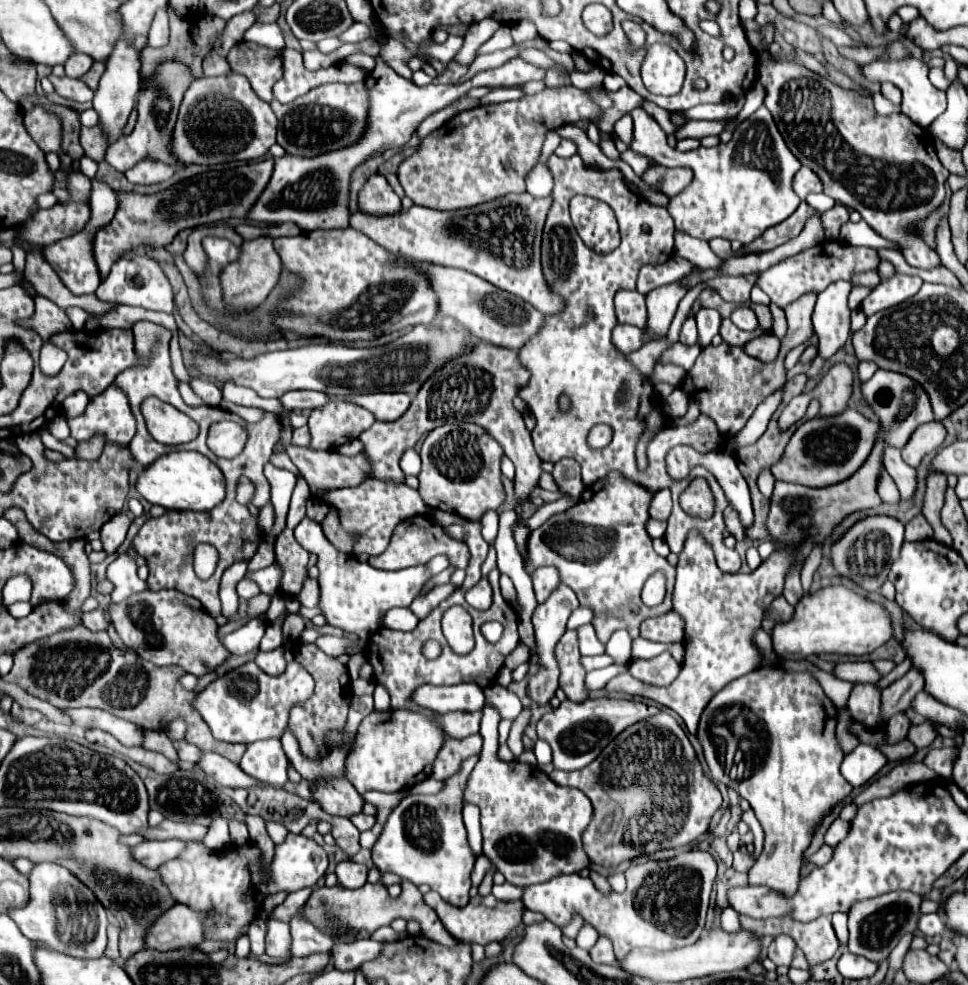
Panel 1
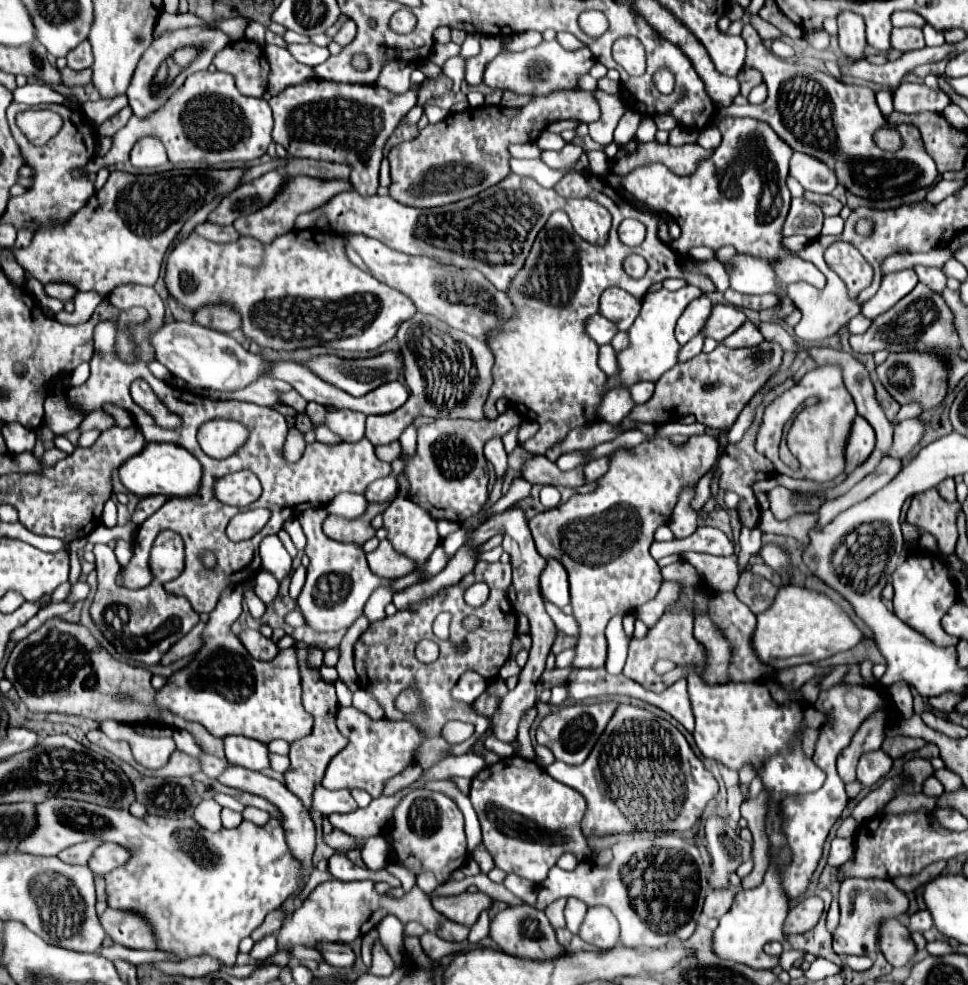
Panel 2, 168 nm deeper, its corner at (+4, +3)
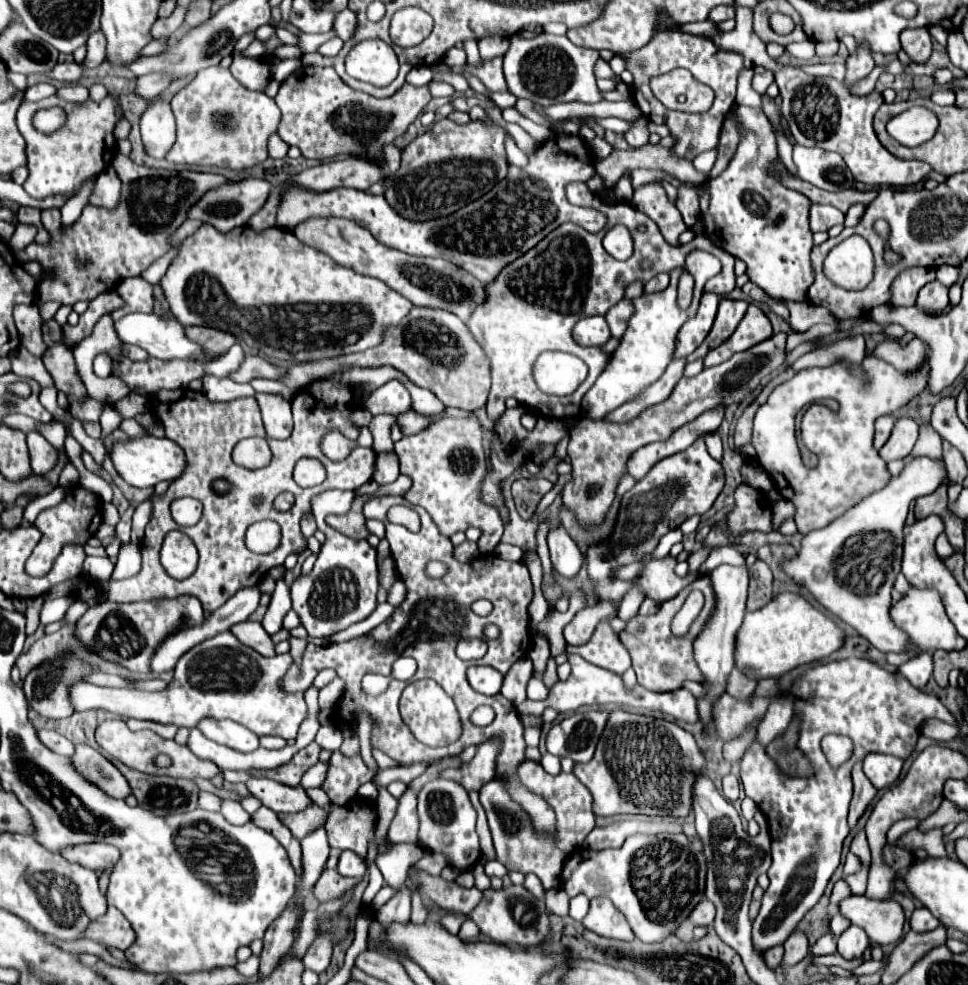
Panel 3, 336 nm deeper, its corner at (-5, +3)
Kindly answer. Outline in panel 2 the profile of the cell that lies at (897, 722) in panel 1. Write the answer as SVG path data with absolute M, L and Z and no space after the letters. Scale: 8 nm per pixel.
M907 681L893 683L889 687L889 697L895 703L895 707L903 719L909 719L913 715L913 697L911 697L911 687L907 685Z

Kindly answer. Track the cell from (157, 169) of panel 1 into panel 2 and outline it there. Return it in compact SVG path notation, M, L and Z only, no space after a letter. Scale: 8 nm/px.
M145 135L141 137L133 151L131 151L131 163L133 167L159 167L167 163L167 153L163 143L153 137L153 135Z

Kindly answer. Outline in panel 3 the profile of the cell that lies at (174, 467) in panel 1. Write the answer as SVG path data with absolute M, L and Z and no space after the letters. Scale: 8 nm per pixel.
M142 435L136 439L128 439L124 443L116 443L110 453L116 471L122 475L122 479L138 489L154 487L162 481L174 481L184 473L184 467L188 465L186 455L182 447L170 439L158 439L154 435Z

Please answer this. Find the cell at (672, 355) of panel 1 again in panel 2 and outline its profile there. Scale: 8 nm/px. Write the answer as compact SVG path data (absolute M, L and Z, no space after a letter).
M685 285L679 291L667 291L661 289L657 293L645 295L642 299L641 313L635 319L635 323L631 325L631 329L627 331L629 335L629 347L617 353L617 365L619 371L613 377L607 377L605 383L605 391L617 389L617 387L631 387L637 381L657 381L665 371L669 371L675 363L677 363L677 351L679 351L679 343L673 335L675 323L681 317L683 309L695 299L699 297L701 291L693 285Z

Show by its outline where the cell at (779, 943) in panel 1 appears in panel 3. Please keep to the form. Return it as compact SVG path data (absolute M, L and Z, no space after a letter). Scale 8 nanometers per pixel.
M776 945L776 947L768 949L768 951L764 951L764 961L766 961L766 965L770 969L776 969L780 965L780 961L782 961L782 955L784 955L784 947Z

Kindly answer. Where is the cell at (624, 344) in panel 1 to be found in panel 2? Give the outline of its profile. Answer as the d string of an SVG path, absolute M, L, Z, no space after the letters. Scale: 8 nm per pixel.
M597 313L585 321L585 333L591 335L591 339L597 345L607 345L607 343L611 343L611 339L617 331L615 331L613 323L607 323L607 319L603 319L603 315Z

